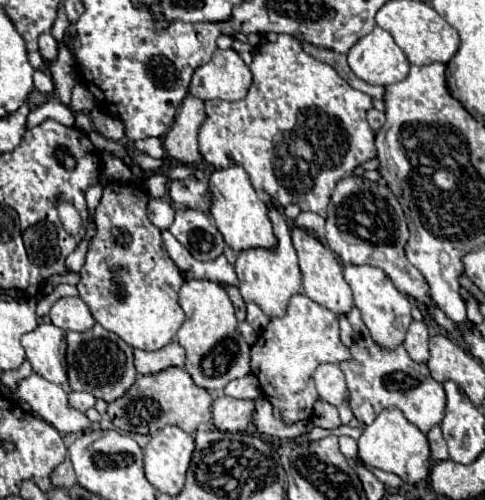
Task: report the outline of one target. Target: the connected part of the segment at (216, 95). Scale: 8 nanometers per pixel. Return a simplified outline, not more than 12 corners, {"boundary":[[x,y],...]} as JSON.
{"boundary":[[234,49],[196,69],[190,95],[240,101],[252,73]]}

